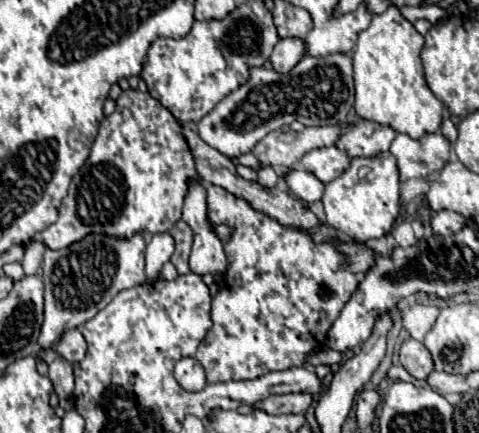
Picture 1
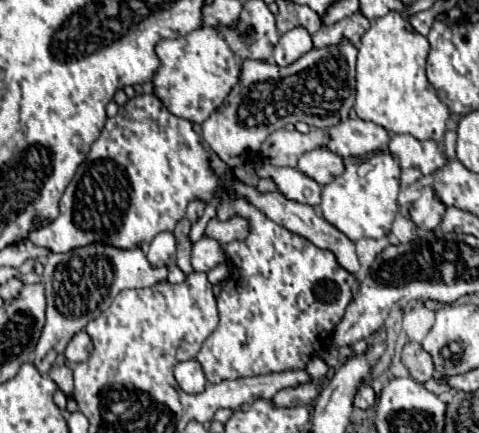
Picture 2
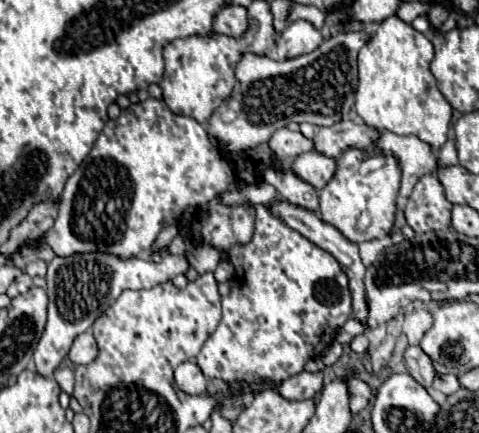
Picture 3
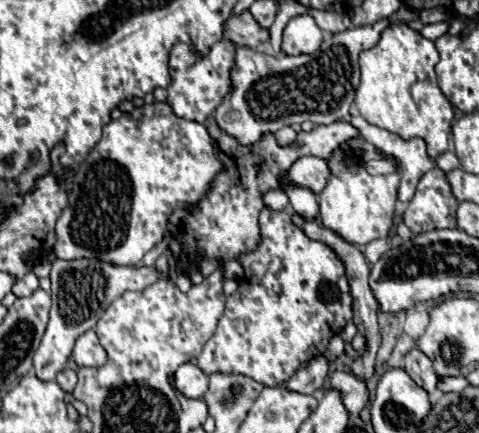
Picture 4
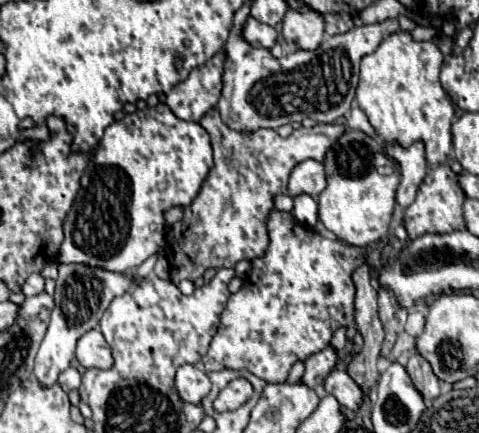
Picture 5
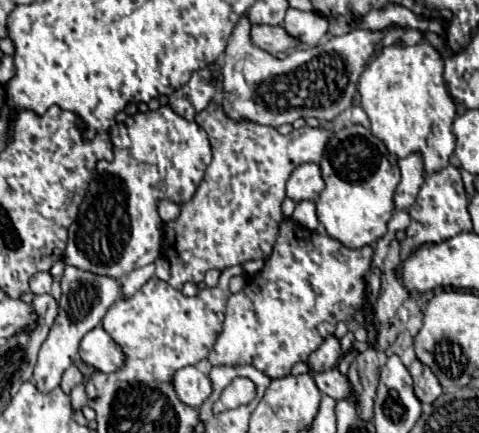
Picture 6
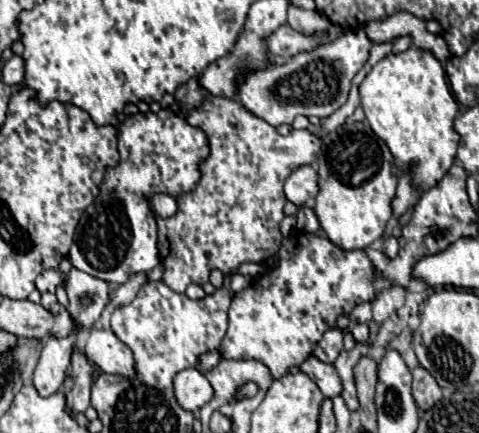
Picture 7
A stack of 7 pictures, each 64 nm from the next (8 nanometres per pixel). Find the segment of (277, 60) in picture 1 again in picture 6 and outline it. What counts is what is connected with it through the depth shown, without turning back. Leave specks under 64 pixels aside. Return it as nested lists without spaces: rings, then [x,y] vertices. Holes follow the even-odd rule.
[[[288,8],[284,18],[284,30],[298,38],[302,46],[314,46],[328,32],[328,20],[318,12],[302,12]]]

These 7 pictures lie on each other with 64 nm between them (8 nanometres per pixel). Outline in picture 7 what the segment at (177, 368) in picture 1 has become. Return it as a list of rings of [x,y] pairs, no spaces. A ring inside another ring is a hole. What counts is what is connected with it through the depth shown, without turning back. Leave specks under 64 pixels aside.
[[[186,368],[174,376],[174,392],[178,404],[190,412],[198,412],[214,396],[210,382],[196,368]]]

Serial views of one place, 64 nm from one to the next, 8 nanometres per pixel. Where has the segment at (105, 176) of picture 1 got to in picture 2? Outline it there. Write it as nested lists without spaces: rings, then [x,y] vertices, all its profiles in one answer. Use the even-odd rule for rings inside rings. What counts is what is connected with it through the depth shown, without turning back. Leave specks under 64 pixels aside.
[[[140,94],[120,106],[114,118],[106,120],[90,154],[76,170],[60,200],[60,216],[50,226],[34,230],[28,238],[36,246],[50,248],[52,252],[68,252],[92,242],[104,242],[116,248],[136,248],[148,244],[160,232],[174,230],[176,222],[184,218],[190,200],[200,198],[210,202],[218,188],[224,186],[208,172],[208,150],[194,130],[194,124],[172,116],[154,94]]]

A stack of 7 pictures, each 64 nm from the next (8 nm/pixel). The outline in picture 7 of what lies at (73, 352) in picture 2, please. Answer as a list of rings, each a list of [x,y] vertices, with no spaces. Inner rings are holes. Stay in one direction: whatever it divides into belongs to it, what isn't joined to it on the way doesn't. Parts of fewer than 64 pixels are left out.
[[[92,328],[90,336],[84,344],[84,354],[90,362],[94,362],[106,374],[120,374],[120,376],[134,376],[134,360],[132,352],[128,352],[126,344],[120,344],[110,330]]]

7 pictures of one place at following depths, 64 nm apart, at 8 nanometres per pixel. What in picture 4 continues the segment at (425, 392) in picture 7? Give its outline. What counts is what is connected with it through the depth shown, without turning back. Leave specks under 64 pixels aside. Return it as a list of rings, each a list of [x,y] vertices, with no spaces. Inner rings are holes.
[[[416,346],[406,354],[406,372],[426,392],[436,390],[438,376],[432,368],[432,360],[428,356],[424,356],[424,352],[420,352]]]

